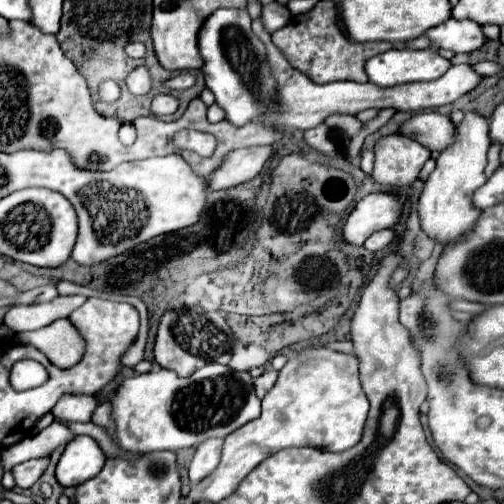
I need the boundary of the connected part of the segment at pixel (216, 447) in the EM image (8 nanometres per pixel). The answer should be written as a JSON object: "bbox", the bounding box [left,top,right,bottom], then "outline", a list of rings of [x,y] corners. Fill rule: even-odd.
{"bbox":[189,440,223,484],"outline":[[[207,440],[205,444],[197,446],[197,452],[189,464],[189,480],[191,484],[201,482],[205,476],[209,476],[221,458],[221,446],[223,440]]]}

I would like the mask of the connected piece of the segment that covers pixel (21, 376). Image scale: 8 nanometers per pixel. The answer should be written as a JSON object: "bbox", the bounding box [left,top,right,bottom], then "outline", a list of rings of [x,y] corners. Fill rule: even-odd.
{"bbox":[10,359,47,391],"outline":[[[30,359],[16,362],[10,372],[10,383],[15,390],[23,391],[31,389],[34,380],[37,378],[47,379],[47,370],[38,362]]]}

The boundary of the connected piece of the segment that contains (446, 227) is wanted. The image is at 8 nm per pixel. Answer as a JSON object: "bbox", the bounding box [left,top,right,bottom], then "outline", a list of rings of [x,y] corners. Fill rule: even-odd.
{"bbox":[417,112,491,246],"outline":[[[467,112],[463,124],[457,126],[457,144],[439,154],[437,168],[431,172],[419,196],[417,214],[421,230],[431,240],[443,246],[453,244],[461,236],[469,234],[481,216],[481,210],[473,204],[473,192],[487,182],[487,176],[483,174],[487,164],[487,150],[491,144],[487,134],[489,134],[487,120],[477,112]]]}

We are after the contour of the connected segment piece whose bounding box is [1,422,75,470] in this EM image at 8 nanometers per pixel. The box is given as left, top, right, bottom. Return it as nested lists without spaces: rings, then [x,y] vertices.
[[[53,422],[39,434],[27,436],[25,440],[21,440],[17,446],[13,444],[13,448],[5,448],[5,452],[1,452],[3,468],[11,470],[15,464],[21,464],[25,460],[49,456],[53,450],[69,444],[73,438],[75,438],[75,434],[65,424]]]

